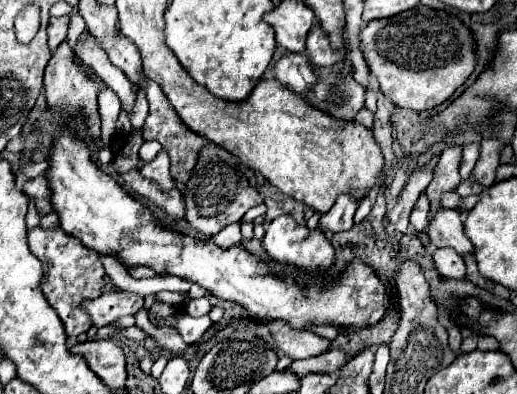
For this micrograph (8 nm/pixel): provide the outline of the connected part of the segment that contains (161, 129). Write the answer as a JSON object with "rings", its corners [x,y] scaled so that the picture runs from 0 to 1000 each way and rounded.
{"rings":[[[282,203],[279,223],[282,223],[282,239],[286,239],[286,259],[290,259],[290,289],[286,289],[282,310],[279,310],[275,345],[279,345],[279,355],[306,355],[306,360],[313,365],[313,376],[325,386],[325,396],[329,396],[329,406],[333,406],[333,421],[329,421],[333,452],[344,457],[344,462],[360,462],[360,457],[368,452],[368,437],[371,437],[375,416],[379,416],[383,386],[387,386],[387,376],[398,365],[398,355],[395,355],[391,345],[375,340],[375,335],[348,305],[348,294],[337,284],[337,274],[329,269],[325,249],[317,244],[313,223],[309,223],[302,208]]]}

